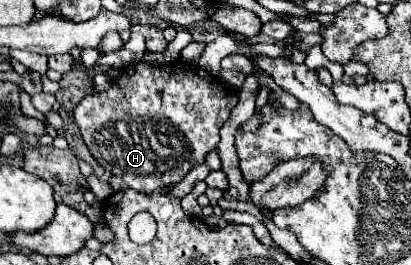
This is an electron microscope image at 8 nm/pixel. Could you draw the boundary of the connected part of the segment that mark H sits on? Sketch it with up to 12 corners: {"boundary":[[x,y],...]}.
{"boundary":[[184,60],[122,68],[74,118],[136,192],[178,184],[236,102]]}

